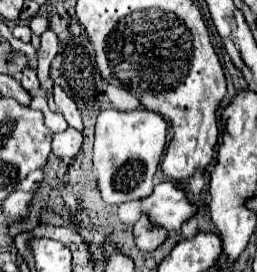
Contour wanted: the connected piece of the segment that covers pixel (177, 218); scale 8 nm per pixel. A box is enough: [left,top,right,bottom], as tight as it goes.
[142,182,196,230]

